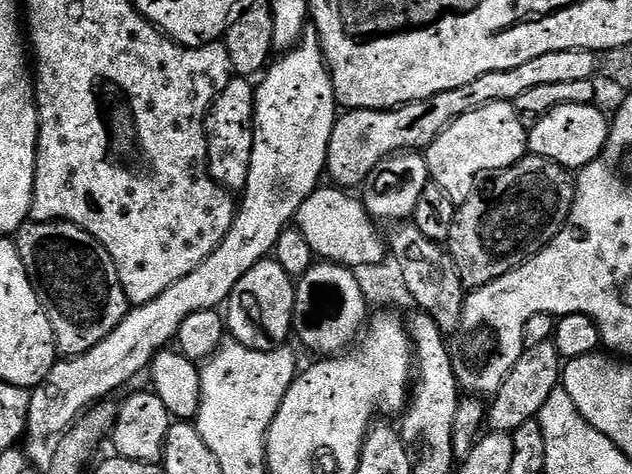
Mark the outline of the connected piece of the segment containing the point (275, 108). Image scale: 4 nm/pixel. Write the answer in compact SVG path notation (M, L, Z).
M306 28L297 48L282 52L264 70L260 81L255 89L255 143L243 190L245 198L242 201L240 198L227 235L191 275L183 275L179 283L171 283L171 287L151 299L151 303L132 306L103 343L91 347L91 351L81 357L66 357L53 364L47 379L29 395L27 433L30 438L56 438L72 429L82 414L108 398L105 397L108 393L123 388L144 369L146 372L153 358L168 346L165 344L176 338L187 315L220 310L228 302L231 291L235 291L235 283L239 283L255 263L266 260L276 250L279 235L290 228L299 207L303 207L305 200L322 184L339 106L316 29Z

